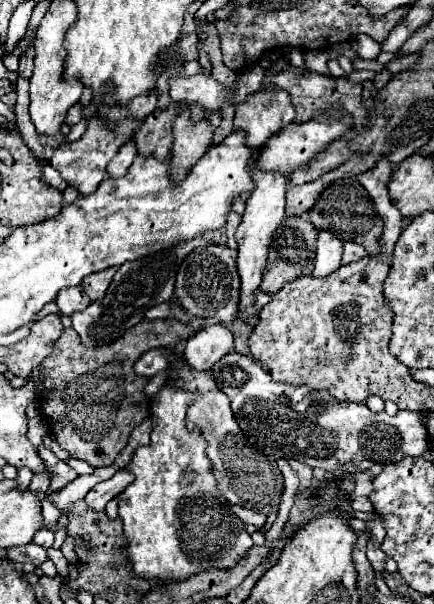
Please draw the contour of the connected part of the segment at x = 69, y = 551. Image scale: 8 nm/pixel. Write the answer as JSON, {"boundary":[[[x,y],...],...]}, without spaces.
{"boundary":[[[67,532],[67,538],[65,538],[65,542],[63,542],[63,546],[61,546],[61,552],[63,552],[63,556],[71,562],[71,564],[75,564],[77,562],[77,554],[75,554],[75,540],[73,540],[73,536]]]}

